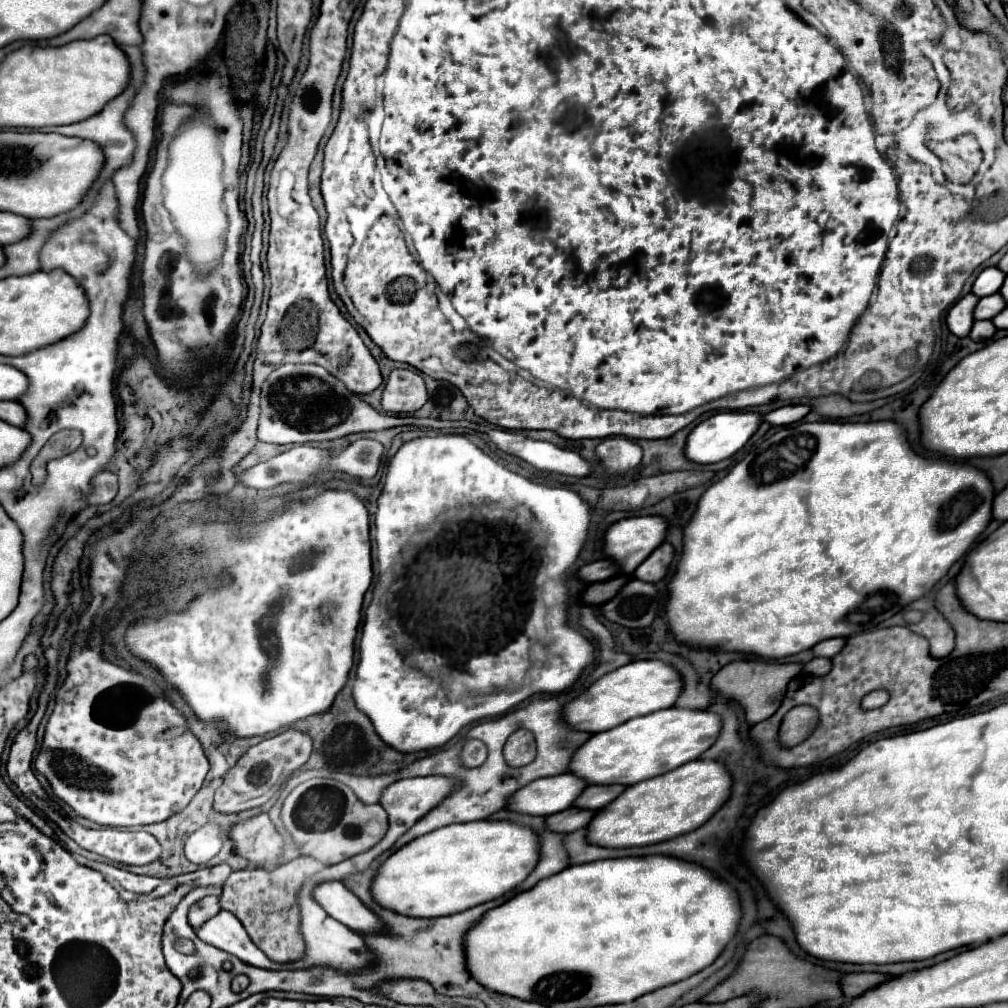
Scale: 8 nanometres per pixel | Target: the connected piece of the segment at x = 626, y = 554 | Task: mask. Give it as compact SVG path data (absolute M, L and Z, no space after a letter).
M636 516L636 518L624 518L612 524L604 536L604 552L614 558L614 562L620 566L622 574L632 574L638 564L652 554L660 542L666 542L668 536L668 520L664 516Z

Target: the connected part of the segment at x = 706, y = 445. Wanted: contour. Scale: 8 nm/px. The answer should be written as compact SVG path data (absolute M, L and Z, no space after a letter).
M722 412L722 414L714 414L708 420L700 422L692 434L688 436L686 442L686 456L694 462L700 464L712 464L712 462L720 462L730 458L732 454L736 454L750 438L752 434L758 430L758 426L762 424L762 416L756 412Z

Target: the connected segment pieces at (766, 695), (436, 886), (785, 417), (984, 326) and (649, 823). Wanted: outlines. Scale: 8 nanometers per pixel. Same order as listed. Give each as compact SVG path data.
M734 660L726 664L714 678L712 688L718 690L724 696L730 696L738 700L746 710L746 720L750 724L758 724L760 720L770 718L782 704L786 696L788 682L802 672L802 664L778 664L778 662L766 662L766 660Z
M482 820L464 822L458 826L444 826L396 850L380 868L372 882L372 894L382 906L400 914L416 918L440 918L464 912L488 900L500 898L524 882L540 860L540 840L536 832L524 824L510 820Z
M790 404L790 406L782 406L782 408L766 414L764 420L770 424L792 424L792 422L802 420L810 410L812 408L808 404Z
M978 320L972 326L970 338L976 342L984 342L984 340L990 340L994 334L996 334L996 326L990 320Z
M692 760L662 776L628 786L588 824L588 840L608 848L648 846L688 834L706 824L732 796L734 778L718 760Z

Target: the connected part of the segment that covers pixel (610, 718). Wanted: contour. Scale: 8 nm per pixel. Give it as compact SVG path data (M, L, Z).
M636 660L602 676L584 694L572 700L564 710L564 720L574 730L592 734L604 732L636 716L644 716L674 706L682 690L684 690L682 674L672 664L662 660Z

